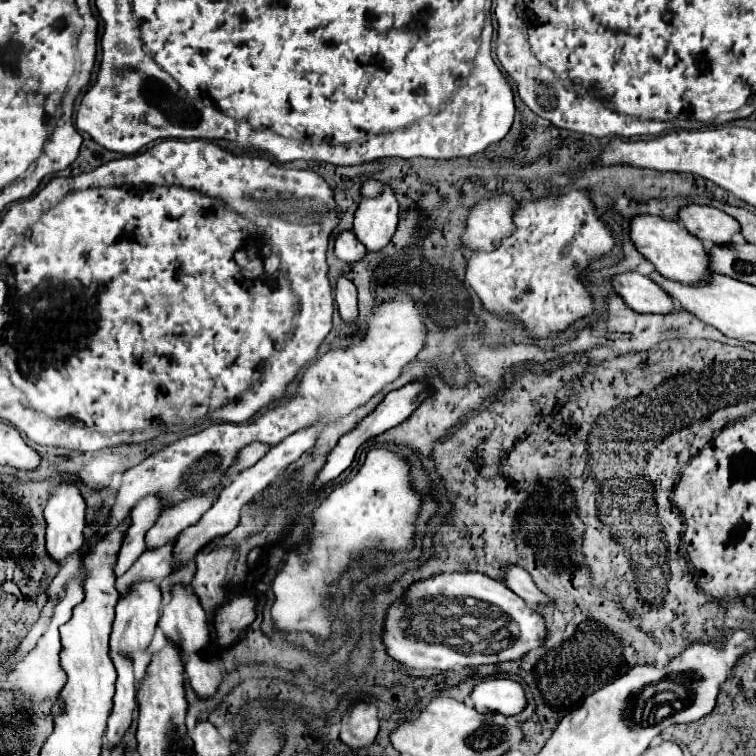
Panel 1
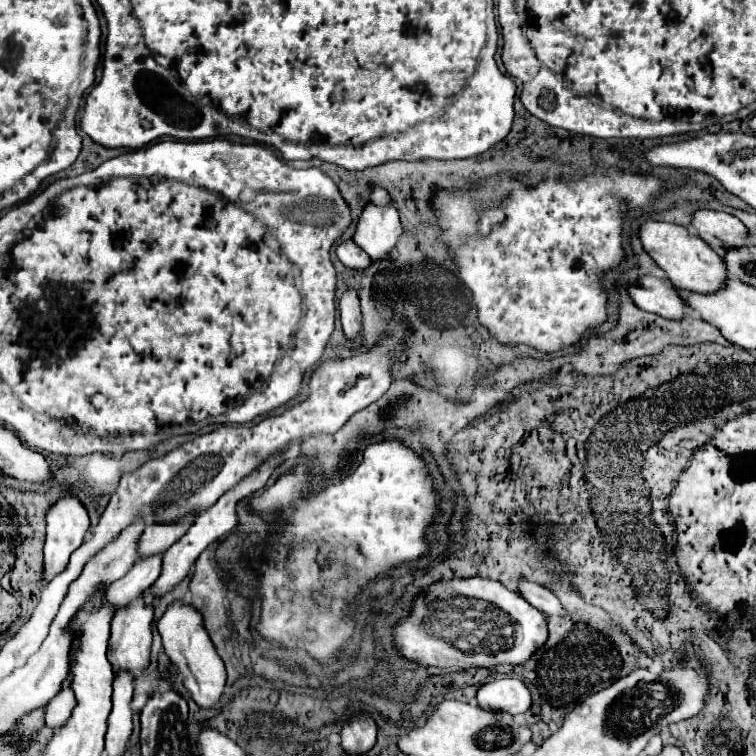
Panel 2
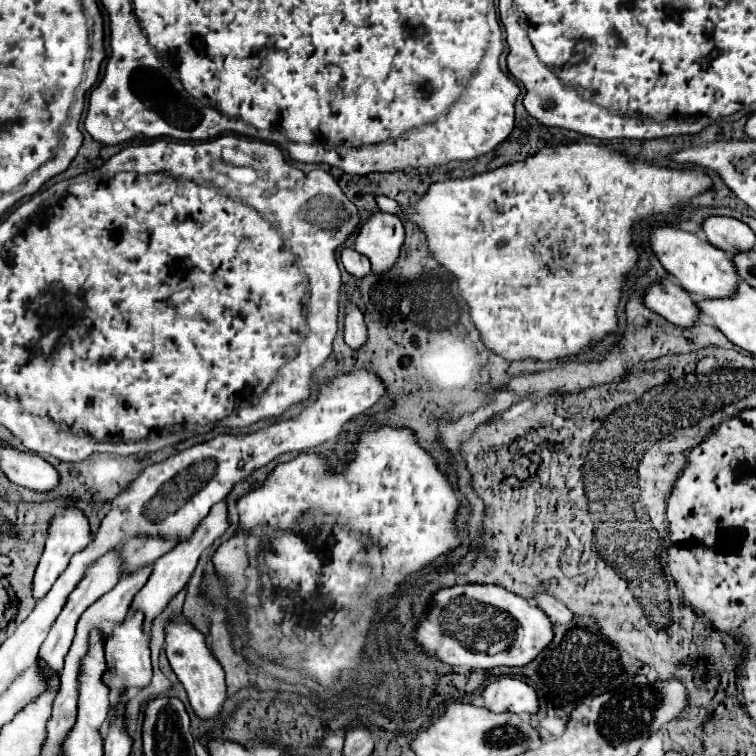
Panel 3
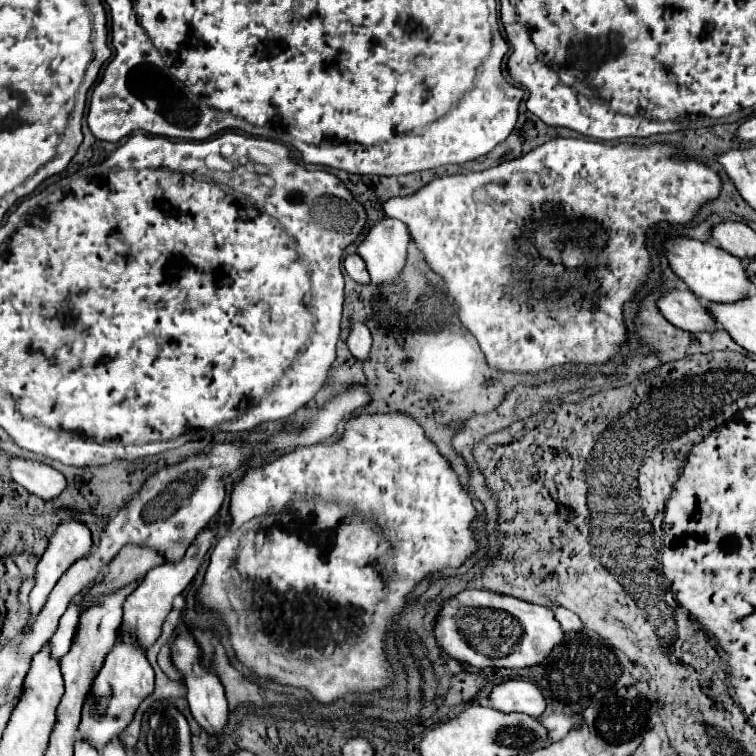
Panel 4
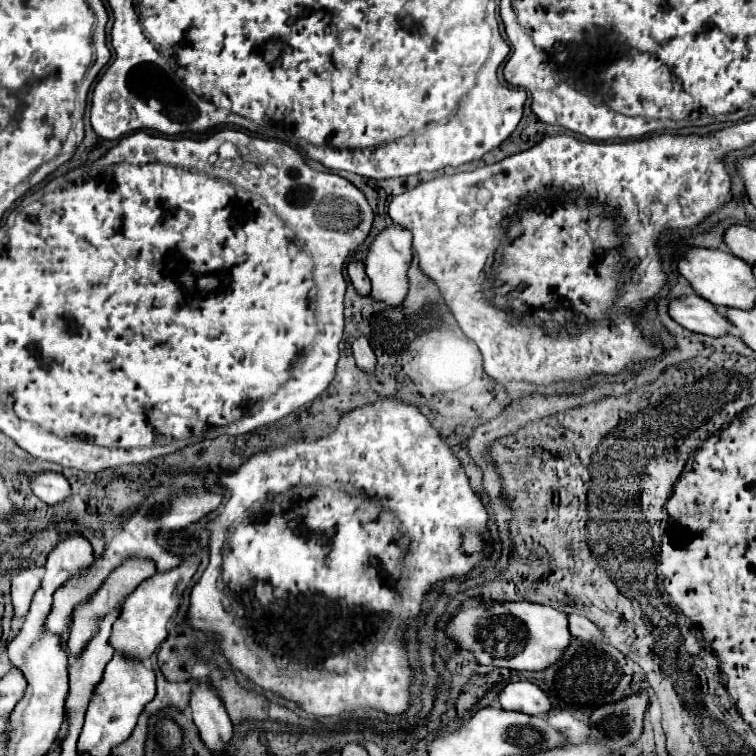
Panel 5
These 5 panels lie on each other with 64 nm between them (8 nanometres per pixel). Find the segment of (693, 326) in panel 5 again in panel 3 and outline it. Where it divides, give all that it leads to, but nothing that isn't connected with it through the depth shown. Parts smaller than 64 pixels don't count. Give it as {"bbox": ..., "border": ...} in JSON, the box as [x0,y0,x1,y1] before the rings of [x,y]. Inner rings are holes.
{"bbox":[644,280,700,328],"border":[[[664,280],[652,286],[644,296],[644,304],[680,328],[692,328],[700,318],[700,310],[690,292],[672,280]]]}

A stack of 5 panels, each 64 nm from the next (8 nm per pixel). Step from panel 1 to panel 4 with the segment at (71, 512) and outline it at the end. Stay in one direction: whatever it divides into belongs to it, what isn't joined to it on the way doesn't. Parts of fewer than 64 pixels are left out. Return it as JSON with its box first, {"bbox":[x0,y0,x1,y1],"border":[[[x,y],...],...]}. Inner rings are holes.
{"bbox":[28,520,92,624],"border":[[[70,520],[70,522],[64,522],[64,524],[58,526],[58,530],[50,538],[50,544],[48,544],[42,560],[38,562],[38,568],[36,568],[36,586],[30,592],[30,622],[28,624],[32,624],[32,620],[42,612],[42,608],[44,608],[44,604],[48,600],[48,594],[52,592],[56,582],[62,578],[62,574],[76,560],[88,556],[90,548],[92,548],[92,538],[90,538],[90,530],[84,524],[78,524],[76,520]]]}

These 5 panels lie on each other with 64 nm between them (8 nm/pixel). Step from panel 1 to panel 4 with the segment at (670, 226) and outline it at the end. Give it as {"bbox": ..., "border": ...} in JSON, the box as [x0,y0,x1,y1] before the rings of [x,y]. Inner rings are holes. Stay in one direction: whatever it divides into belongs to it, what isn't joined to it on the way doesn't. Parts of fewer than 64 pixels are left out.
{"bbox":[666,238,752,304],"border":[[[670,238],[666,242],[666,254],[674,274],[678,274],[688,284],[688,288],[706,302],[714,302],[714,304],[740,302],[752,290],[752,282],[746,274],[744,262],[728,254],[726,250],[712,246],[710,242],[700,242],[692,238]]]}

